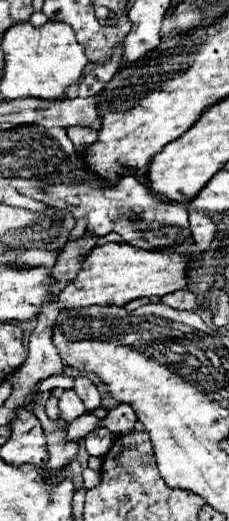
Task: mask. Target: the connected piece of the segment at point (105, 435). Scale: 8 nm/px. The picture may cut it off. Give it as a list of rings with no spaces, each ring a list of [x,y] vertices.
[[[107,428],[90,432],[85,438],[85,447],[90,456],[104,457],[112,447],[116,436]]]

